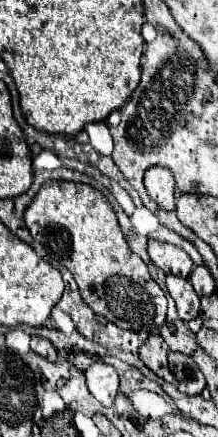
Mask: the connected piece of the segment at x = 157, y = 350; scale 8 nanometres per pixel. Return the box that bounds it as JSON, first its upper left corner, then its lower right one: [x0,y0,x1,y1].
[140,334,174,382]

